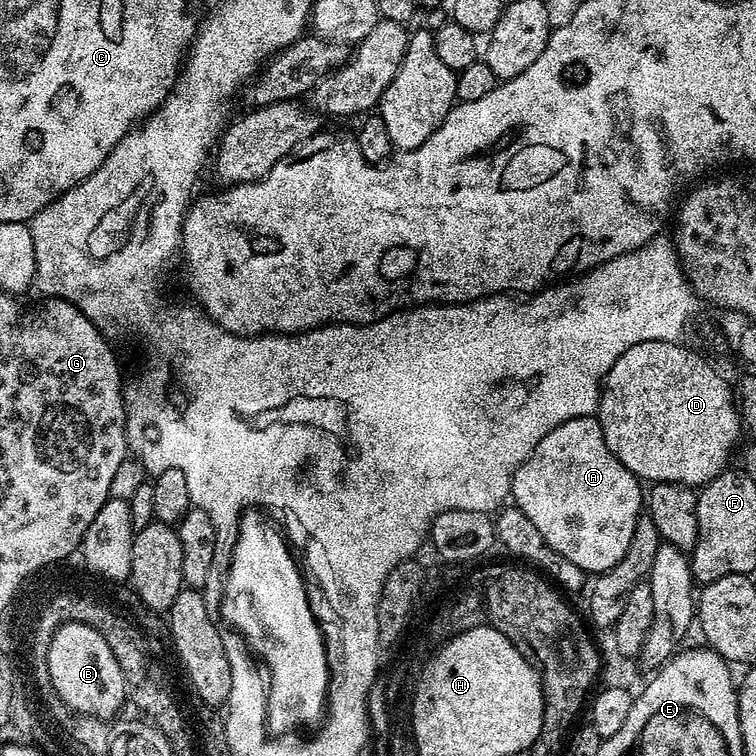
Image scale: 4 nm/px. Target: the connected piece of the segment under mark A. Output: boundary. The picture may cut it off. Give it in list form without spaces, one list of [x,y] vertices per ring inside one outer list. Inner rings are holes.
[[[579,416],[562,422],[536,443],[536,449],[514,474],[511,499],[515,507],[520,508],[534,526],[538,526],[538,534],[542,534],[558,554],[570,558],[570,562],[585,574],[599,574],[608,572],[620,561],[622,554],[626,554],[626,546],[630,546],[630,538],[634,538],[636,520],[646,504],[645,493],[640,493],[640,488],[641,481],[633,472],[626,470],[626,466],[622,466],[606,446],[599,419],[596,416]]]

